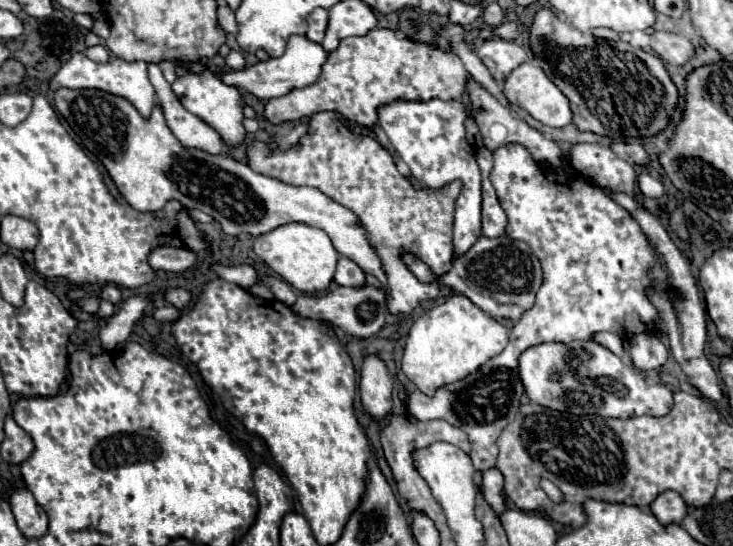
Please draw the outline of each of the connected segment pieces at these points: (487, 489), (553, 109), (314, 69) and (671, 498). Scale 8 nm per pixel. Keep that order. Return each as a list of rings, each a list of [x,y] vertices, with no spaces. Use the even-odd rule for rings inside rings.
[[[496,467],[487,469],[483,473],[483,493],[485,493],[485,499],[489,501],[489,505],[497,513],[505,511],[505,493],[503,493],[503,487],[505,487],[504,477]]]
[[[523,63],[517,69],[513,69],[513,73],[505,79],[505,87],[503,93],[509,99],[509,103],[519,105],[521,109],[525,109],[533,119],[541,121],[543,125],[549,127],[565,127],[571,123],[571,109],[569,109],[569,99],[563,95],[563,91],[547,77],[547,73],[543,71],[539,65],[535,63]]]
[[[293,35],[287,43],[287,51],[277,59],[269,59],[263,63],[259,61],[241,71],[215,71],[215,73],[223,83],[227,83],[231,87],[245,89],[259,99],[271,99],[271,97],[281,97],[295,87],[307,87],[307,85],[315,83],[325,59],[327,59],[327,51],[319,43],[313,43],[303,35]]]
[[[665,491],[657,495],[657,499],[649,507],[661,525],[679,523],[687,515],[687,505],[681,499],[681,495],[675,491]]]

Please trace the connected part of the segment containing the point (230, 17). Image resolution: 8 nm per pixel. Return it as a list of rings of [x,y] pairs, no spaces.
[[[219,7],[217,9],[217,19],[219,19],[219,25],[225,33],[237,33],[237,23],[235,23],[235,13],[229,9],[229,7]]]

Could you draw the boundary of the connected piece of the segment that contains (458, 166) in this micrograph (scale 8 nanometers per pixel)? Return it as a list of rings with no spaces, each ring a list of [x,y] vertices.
[[[395,101],[379,107],[379,125],[417,181],[435,189],[453,179],[463,181],[463,191],[455,205],[455,257],[463,255],[481,237],[481,171],[475,159],[475,147],[469,145],[465,135],[465,121],[469,117],[471,113],[461,101]]]

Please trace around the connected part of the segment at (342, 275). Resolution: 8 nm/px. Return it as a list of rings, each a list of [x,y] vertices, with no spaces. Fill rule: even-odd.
[[[339,257],[337,271],[335,271],[335,283],[343,287],[361,287],[365,283],[365,273],[355,261],[349,261],[347,257]]]

